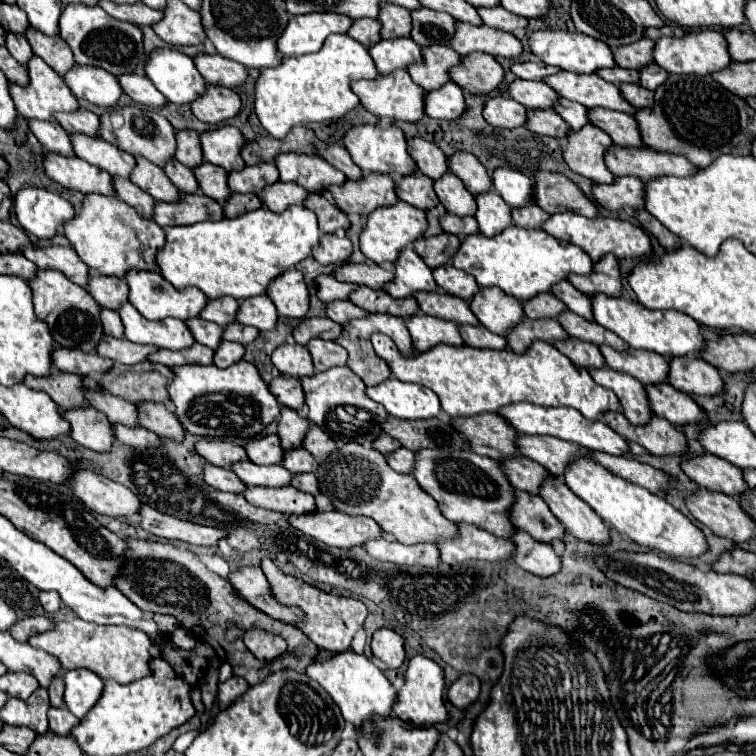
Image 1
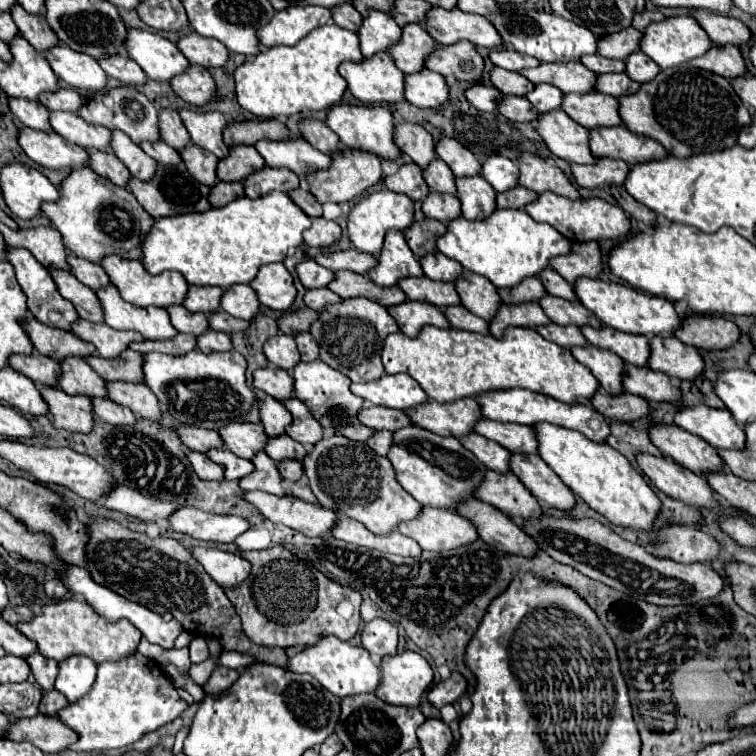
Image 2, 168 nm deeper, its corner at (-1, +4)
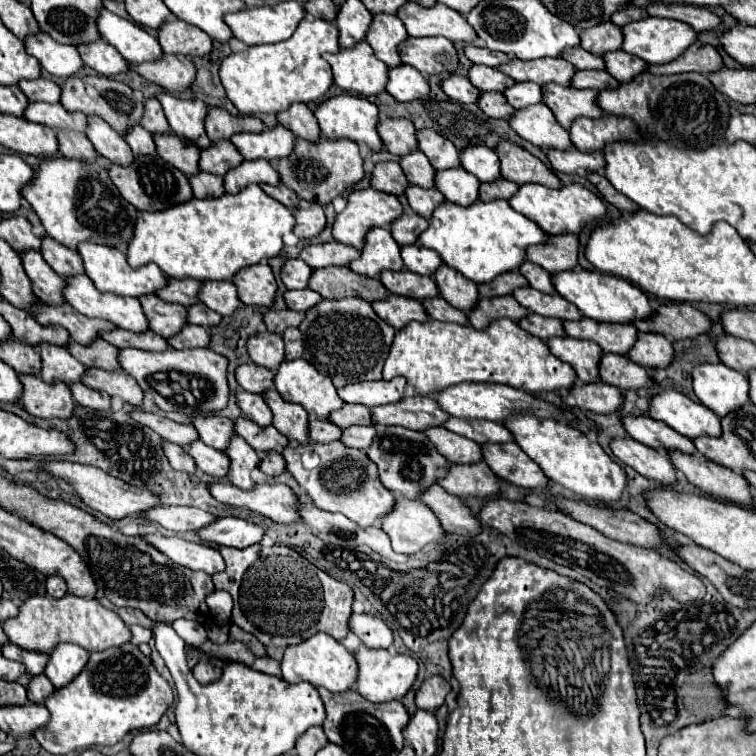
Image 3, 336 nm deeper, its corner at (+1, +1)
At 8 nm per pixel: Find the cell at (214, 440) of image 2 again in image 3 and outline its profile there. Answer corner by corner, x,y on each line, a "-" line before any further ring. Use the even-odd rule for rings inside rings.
134,409
134,411
130,411
130,417
136,423
142,423
142,425
150,427
152,431
156,431
164,441
170,441
170,443
176,443
176,445
182,445
182,447
186,443
192,443
194,439
198,439
198,433
190,425
176,423
176,421
166,419
162,415
154,415
154,413

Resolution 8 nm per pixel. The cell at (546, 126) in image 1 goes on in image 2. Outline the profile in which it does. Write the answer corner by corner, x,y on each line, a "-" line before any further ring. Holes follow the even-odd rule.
506,96
500,104
500,114
506,116
508,120
514,120
514,122
534,122
538,120
538,112
536,108
524,100
524,98
514,98
514,96

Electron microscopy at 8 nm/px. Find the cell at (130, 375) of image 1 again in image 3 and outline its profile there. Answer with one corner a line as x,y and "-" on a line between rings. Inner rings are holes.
94,339
90,345
80,345
76,341
70,341
68,351
86,367
98,367
104,371
118,369
118,349
104,339

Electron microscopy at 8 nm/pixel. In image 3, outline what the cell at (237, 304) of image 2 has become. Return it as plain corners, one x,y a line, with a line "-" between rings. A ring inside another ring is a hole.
206,281
206,283
202,283
202,287
198,291
198,299
208,309
212,309
220,315
230,315
230,311
234,311
234,307
242,305
238,295
236,295
236,287
232,281
226,281
226,283

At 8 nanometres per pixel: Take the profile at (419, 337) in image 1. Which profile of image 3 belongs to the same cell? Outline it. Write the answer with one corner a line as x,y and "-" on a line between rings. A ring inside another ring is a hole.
392,293
388,295
388,299
374,301
372,309
378,317
382,317
382,321
392,325
394,329
402,329
410,321
428,321
428,315
420,301
410,297
398,297

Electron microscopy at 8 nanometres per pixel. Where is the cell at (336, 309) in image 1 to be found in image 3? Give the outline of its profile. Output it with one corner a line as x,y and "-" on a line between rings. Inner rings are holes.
300,289
300,291
286,291
284,301
286,301
288,309
292,309
292,311
306,311
306,309
314,307
318,301
322,301
322,297
312,289

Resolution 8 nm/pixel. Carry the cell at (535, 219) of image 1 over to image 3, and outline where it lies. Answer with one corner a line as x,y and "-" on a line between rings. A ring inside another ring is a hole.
496,179
490,183
480,183
480,201
492,201
492,199
510,199
518,191
518,185
508,179

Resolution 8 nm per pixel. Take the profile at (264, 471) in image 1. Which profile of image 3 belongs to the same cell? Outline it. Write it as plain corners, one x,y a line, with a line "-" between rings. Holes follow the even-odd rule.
200,439
198,441
192,441
190,445
184,447
188,455
192,455
194,463
198,469
202,469
204,473
216,477
216,479
222,479
226,477
226,471
228,471
228,459
222,451
216,451
212,447
206,447

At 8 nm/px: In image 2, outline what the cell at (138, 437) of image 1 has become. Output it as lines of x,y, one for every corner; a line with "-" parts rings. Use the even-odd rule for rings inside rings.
92,400
94,404
94,414
98,418
102,418
104,422
108,424
114,424
114,426
132,426
136,424
136,416
128,410
128,408
122,408
118,404
114,404
112,400

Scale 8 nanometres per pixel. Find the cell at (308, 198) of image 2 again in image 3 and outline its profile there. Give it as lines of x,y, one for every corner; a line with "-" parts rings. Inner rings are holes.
260,185
260,189
266,193
266,195
270,195
270,197
274,197
276,201
280,201
282,205
286,205
286,207
290,207
290,209
294,209
294,207
298,207
298,195
294,195
294,191
290,191
286,185

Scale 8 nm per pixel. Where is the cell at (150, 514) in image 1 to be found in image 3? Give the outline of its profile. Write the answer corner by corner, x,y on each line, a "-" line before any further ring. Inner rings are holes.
222,517
222,519
216,519
216,523
212,523
210,527
206,527
206,531
200,531
198,535
216,545
246,549
250,545
260,543
260,539
264,537
264,529
260,525
248,523
244,519

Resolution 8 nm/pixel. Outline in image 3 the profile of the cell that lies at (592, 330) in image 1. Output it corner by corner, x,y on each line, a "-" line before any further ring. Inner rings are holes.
522,287
522,289
514,291
512,295
530,313
538,313
538,315
544,315
544,317
556,317
560,321
582,319
582,313
572,303
568,303
566,299
562,299
556,293
548,295
548,293
536,291
532,287

